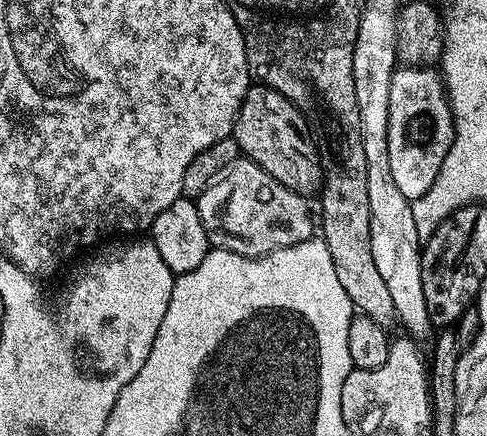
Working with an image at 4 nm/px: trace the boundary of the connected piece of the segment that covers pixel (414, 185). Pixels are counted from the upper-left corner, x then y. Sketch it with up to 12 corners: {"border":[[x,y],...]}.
{"border":[[396,67],[389,166],[421,198],[453,146],[444,77]]}

